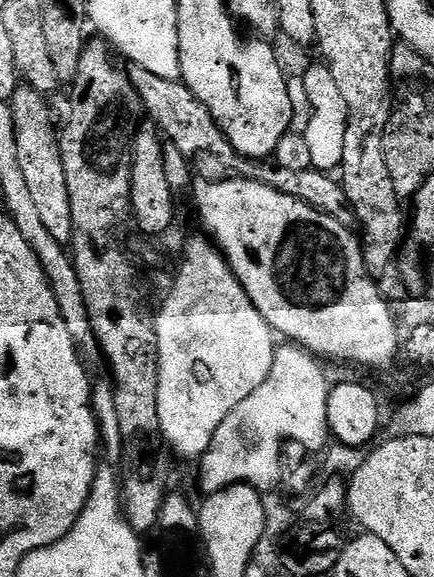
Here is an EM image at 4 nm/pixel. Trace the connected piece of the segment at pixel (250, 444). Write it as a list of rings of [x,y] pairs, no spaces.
[[[298,346],[287,347],[291,348],[276,347],[269,378],[217,426],[209,450],[199,457],[199,484],[204,493],[219,492],[230,484],[242,482],[253,485],[258,492],[270,494],[280,483],[280,473],[276,469],[280,467],[279,443],[282,440],[296,440],[311,452],[326,446],[332,385],[327,385],[327,376],[319,365],[322,363],[312,353]]]

